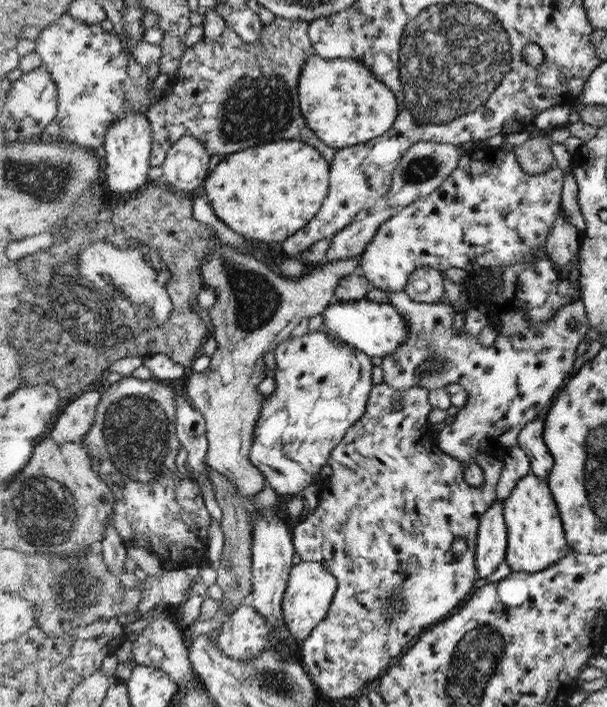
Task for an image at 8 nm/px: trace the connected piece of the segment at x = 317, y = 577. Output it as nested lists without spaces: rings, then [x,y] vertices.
[[[300,561],[298,564],[293,564],[288,587],[286,587],[281,600],[285,626],[291,632],[293,638],[302,641],[308,639],[314,627],[322,622],[333,602],[336,584],[338,584],[336,577],[330,574],[323,562]]]

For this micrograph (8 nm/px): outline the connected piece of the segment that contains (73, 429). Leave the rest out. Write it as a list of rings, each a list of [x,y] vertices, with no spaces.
[[[92,391],[72,401],[59,416],[50,437],[58,444],[84,441],[96,424],[102,399],[102,393]]]

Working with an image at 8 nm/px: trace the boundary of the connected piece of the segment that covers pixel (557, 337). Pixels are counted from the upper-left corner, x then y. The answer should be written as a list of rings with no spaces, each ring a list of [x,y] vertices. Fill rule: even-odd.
[[[388,291],[388,304],[398,309],[398,312],[407,322],[407,339],[398,345],[397,351],[382,357],[380,368],[383,370],[383,382],[390,388],[409,390],[414,386],[435,390],[459,384],[466,389],[468,402],[456,416],[449,420],[444,429],[438,431],[438,444],[440,448],[458,460],[460,464],[466,464],[465,481],[474,488],[485,484],[485,476],[476,463],[478,454],[484,452],[484,446],[516,446],[518,432],[538,418],[538,414],[546,414],[550,408],[550,402],[558,388],[564,384],[564,378],[572,370],[572,362],[576,356],[576,350],[584,336],[588,334],[587,308],[582,299],[573,300],[573,303],[560,307],[552,318],[547,321],[528,327],[521,335],[507,335],[498,333],[493,346],[484,347],[476,338],[470,338],[466,331],[454,332],[454,310],[445,301],[438,303],[423,303],[410,298],[406,291]],[[570,320],[578,322],[578,329],[569,325]]]

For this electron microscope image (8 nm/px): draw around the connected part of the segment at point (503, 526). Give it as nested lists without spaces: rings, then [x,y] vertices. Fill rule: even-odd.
[[[494,502],[482,516],[482,532],[478,532],[477,570],[482,578],[494,573],[508,554],[508,525],[504,518],[505,506]]]

